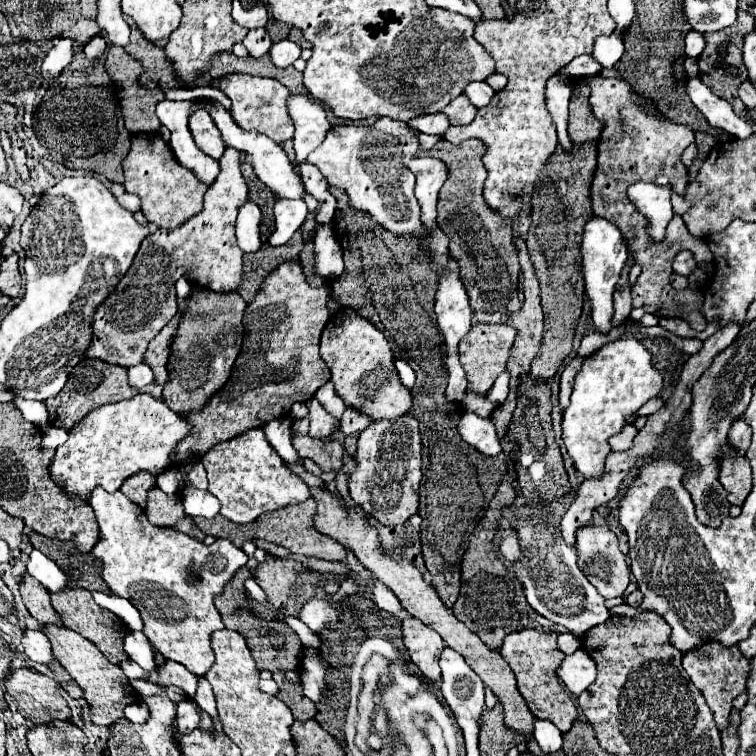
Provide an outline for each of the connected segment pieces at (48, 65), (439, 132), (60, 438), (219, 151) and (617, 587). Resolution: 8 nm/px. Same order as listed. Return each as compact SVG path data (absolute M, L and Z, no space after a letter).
M68 38L54 40L52 48L46 52L46 58L42 62L44 86L52 86L56 78L62 74L62 70L72 62L72 58L74 58L74 42Z
M426 114L420 118L414 118L412 122L408 122L408 126L412 130L418 130L422 134L432 134L432 136L444 136L444 132L450 128L450 122L444 114Z
M48 425L40 429L40 432L42 435L41 446L43 448L55 450L68 438L68 432L64 428L56 428L54 425Z
M196 110L190 116L188 126L190 126L190 132L192 132L192 138L194 138L196 146L202 152L206 152L208 156L212 156L216 160L224 154L226 146L224 146L222 134L220 134L220 130L216 128L216 124L212 122L212 118L206 110Z
M584 526L576 532L576 550L578 550L578 566L584 572L584 576L590 580L590 584L600 592L600 596L616 598L622 596L626 586L630 584L630 568L626 562L626 556L620 552L618 536L608 530L606 526Z

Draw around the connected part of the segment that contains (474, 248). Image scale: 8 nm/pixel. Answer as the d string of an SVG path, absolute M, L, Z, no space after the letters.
M440 140L430 150L420 146L416 156L444 160L448 180L438 194L438 226L450 238L450 254L460 266L460 280L468 290L472 310L498 312L504 310L510 294L516 290L520 264L508 222L496 216L482 198L482 186L486 180L486 168L482 164L484 150L486 148L480 140L466 140L458 146Z

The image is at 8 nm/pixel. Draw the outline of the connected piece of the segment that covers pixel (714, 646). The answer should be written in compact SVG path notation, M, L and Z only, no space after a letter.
M708 642L708 644L692 650L692 652L686 652L682 656L682 666L688 672L692 684L696 684L696 688L704 694L706 704L714 712L714 720L716 720L718 728L724 730L728 726L728 714L732 708L732 700L746 690L750 660L740 654L738 646L724 648L718 642Z

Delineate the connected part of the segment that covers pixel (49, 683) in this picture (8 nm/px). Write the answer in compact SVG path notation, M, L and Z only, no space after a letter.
M12 668L4 680L4 686L14 698L18 712L34 724L70 718L70 708L60 696L58 684L44 674L30 668Z

